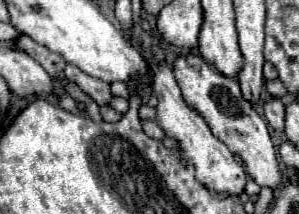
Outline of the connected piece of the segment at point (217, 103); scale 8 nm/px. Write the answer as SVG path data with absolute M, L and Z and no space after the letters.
M179 54L173 62L173 72L175 80L181 88L183 100L187 102L189 108L197 110L207 126L211 128L213 136L219 138L221 142L227 144L229 150L239 154L243 158L243 164L247 166L247 172L259 186L269 186L269 188L279 188L283 182L277 152L273 146L273 140L269 136L265 120L255 112L255 108L243 100L239 82L227 80L225 76L219 76L215 68L211 68L203 58L195 54Z

